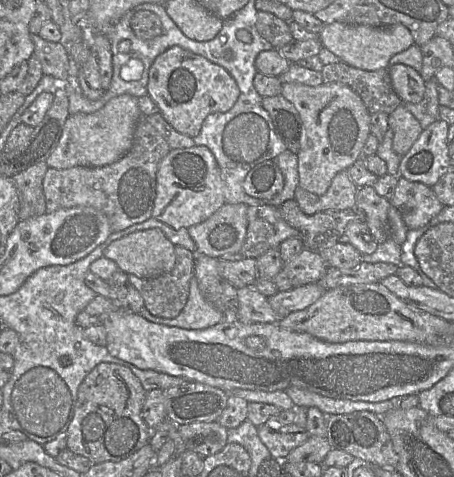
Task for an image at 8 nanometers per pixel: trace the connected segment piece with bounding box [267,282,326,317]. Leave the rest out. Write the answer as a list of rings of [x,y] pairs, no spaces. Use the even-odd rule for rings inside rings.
[[[317,282],[293,287],[267,297],[272,309],[280,316],[303,310],[316,302],[326,291]]]

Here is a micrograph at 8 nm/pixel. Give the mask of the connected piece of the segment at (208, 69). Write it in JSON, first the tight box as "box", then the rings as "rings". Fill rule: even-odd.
{"box":[148,46,240,139],"rings":[[[173,46],[159,55],[151,65],[148,95],[176,131],[194,139],[209,114],[225,113],[235,105],[240,90],[234,78],[223,67],[180,46]]]}

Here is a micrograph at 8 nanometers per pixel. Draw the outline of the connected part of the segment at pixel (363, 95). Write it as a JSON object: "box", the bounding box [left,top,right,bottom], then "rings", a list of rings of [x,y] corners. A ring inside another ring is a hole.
{"box":[323,62,403,114],"rings":[[[344,62],[324,65],[323,83],[343,83],[362,99],[370,114],[392,113],[403,102],[394,91],[389,69],[362,70]]]}

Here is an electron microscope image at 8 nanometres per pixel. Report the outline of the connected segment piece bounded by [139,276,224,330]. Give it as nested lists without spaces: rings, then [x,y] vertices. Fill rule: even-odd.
[[[194,276],[190,282],[188,300],[178,316],[169,319],[157,317],[145,306],[139,314],[152,323],[189,330],[206,329],[221,323],[224,319],[223,312],[204,298]]]

